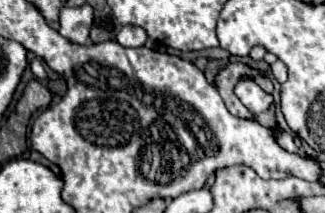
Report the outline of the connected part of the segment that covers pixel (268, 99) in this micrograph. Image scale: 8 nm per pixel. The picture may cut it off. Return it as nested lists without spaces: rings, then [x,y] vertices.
[[[253,79],[242,80],[236,89],[234,89],[236,97],[244,103],[246,109],[250,109],[252,113],[262,113],[272,105],[272,95],[268,95],[266,91],[262,91]]]

